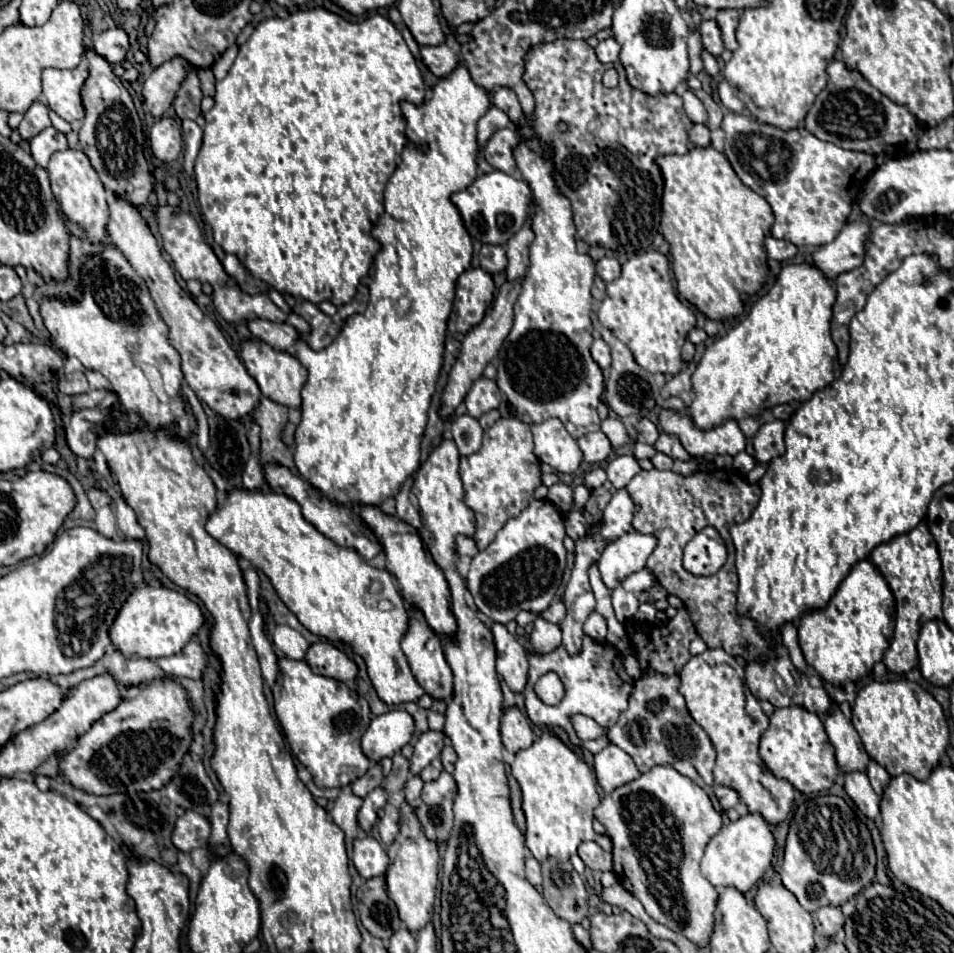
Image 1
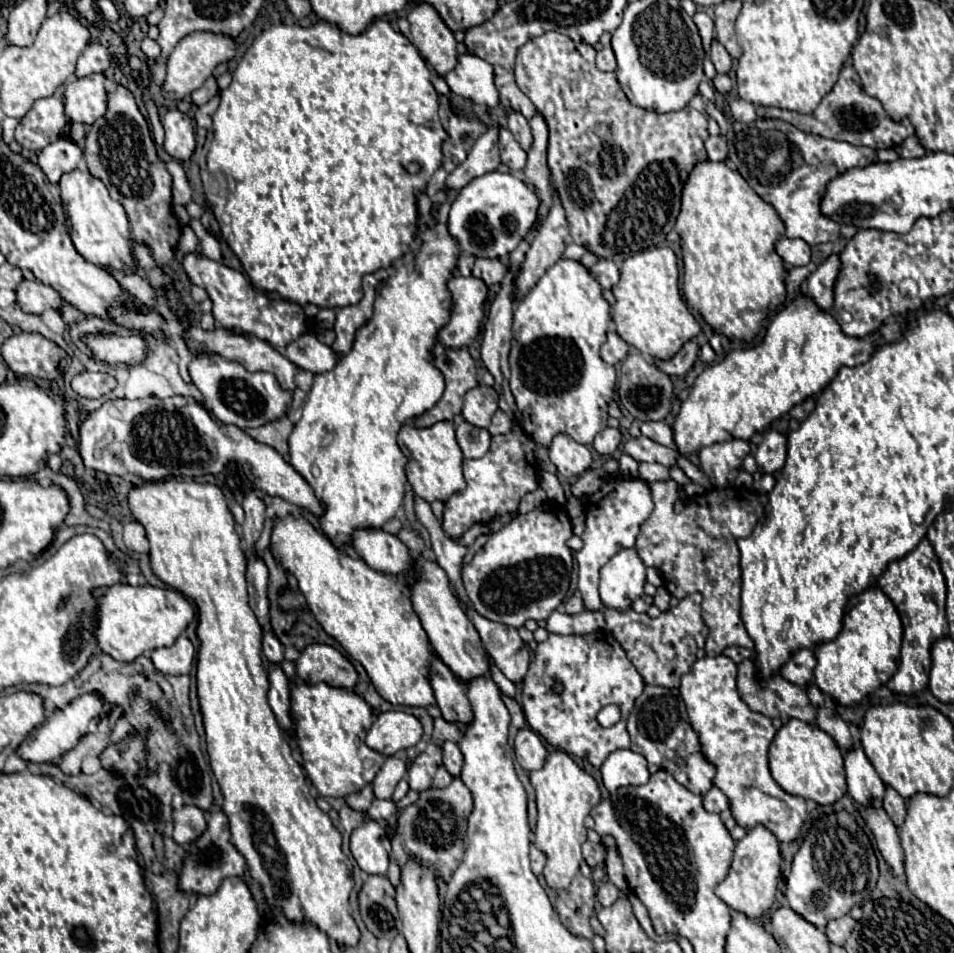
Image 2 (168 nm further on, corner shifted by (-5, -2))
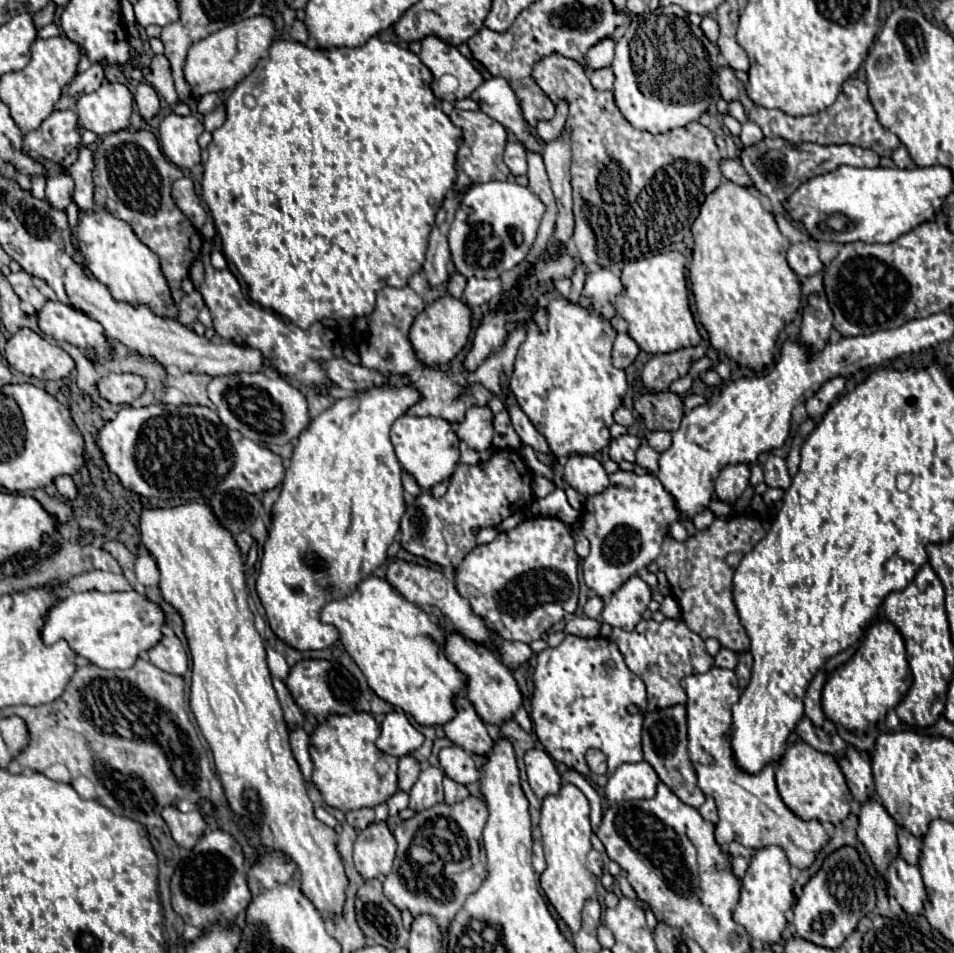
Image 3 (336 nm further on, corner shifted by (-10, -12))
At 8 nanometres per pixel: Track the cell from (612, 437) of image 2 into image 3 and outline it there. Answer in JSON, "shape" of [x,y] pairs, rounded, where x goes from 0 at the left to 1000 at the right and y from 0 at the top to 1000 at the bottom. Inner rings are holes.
{"shape":[[[651,456],[651,459],[647,459],[647,461],[643,461],[640,463],[640,467],[638,467],[638,480],[643,482],[643,484],[659,484],[659,486],[666,486],[666,475],[668,475],[668,471],[670,471],[670,467],[672,467],[672,461],[668,459],[668,456]]]}

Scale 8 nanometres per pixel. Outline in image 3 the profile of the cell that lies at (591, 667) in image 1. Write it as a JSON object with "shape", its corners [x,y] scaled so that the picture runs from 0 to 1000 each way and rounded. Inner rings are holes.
{"shape":[[[594,666],[592,673],[586,679],[573,679],[563,687],[563,700],[559,708],[561,717],[561,727],[557,733],[557,757],[563,775],[569,780],[571,788],[578,792],[578,796],[592,801],[596,807],[603,807],[611,815],[617,815],[622,822],[628,826],[634,826],[636,817],[645,811],[645,807],[653,801],[668,801],[674,796],[672,788],[672,765],[674,765],[674,746],[678,740],[678,729],[676,729],[676,717],[659,704],[659,700],[653,694],[651,683],[647,677],[636,671],[636,668],[605,668],[605,666]],[[659,740],[666,740],[670,748],[661,750],[657,746]],[[615,786],[630,786],[636,792],[638,807],[634,813],[624,813],[617,809],[613,801],[613,790]]]}

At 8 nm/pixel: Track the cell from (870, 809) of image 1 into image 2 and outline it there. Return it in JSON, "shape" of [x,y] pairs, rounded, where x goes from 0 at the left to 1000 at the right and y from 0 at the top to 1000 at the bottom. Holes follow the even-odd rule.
{"shape":[[[908,847],[908,866],[914,870],[920,891],[927,897],[929,906],[935,910],[935,916],[939,920],[948,918],[945,908],[945,889],[941,887],[941,874],[935,859],[929,855],[927,847]]]}

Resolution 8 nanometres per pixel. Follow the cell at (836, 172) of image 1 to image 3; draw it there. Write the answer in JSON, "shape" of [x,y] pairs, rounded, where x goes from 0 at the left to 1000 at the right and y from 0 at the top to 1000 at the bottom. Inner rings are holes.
{"shape":[[[800,146],[798,150],[789,154],[777,156],[775,169],[779,171],[781,179],[787,184],[791,198],[802,205],[812,221],[821,228],[825,228],[825,221],[821,217],[821,209],[833,200],[833,196],[854,184],[861,184],[863,179],[873,179],[879,173],[894,173],[894,175],[921,175],[921,163],[913,156],[896,154],[896,152],[854,152],[854,150],[840,150],[840,152],[829,152],[821,146]]]}

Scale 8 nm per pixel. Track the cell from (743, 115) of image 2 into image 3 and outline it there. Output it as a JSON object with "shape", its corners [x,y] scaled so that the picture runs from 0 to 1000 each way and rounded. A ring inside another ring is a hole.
{"shape":[[[787,127],[779,129],[777,150],[779,150],[781,154],[785,154],[785,152],[794,152],[796,148],[800,148],[800,137],[798,137],[798,133],[791,131],[791,129],[787,129]]]}

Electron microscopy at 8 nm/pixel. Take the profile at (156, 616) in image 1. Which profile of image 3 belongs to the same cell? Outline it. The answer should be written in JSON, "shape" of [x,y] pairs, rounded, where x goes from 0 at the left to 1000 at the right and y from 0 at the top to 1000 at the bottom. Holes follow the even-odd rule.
{"shape":[[[139,618],[118,622],[72,622],[49,641],[43,671],[47,677],[68,671],[81,687],[93,692],[106,702],[133,702],[169,671],[171,647],[173,645],[165,633],[158,633]]]}

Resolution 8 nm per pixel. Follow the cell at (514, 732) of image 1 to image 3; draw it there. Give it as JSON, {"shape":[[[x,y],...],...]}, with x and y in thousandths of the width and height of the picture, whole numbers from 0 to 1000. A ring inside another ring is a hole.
{"shape":[[[557,786],[550,792],[550,803],[552,803],[552,815],[559,832],[569,841],[573,834],[584,834],[588,828],[588,813],[584,811],[580,796],[567,788],[567,786]]]}

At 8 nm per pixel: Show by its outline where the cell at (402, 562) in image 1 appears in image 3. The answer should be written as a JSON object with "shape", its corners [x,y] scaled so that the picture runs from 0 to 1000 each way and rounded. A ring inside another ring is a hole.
{"shape":[[[475,664],[469,668],[469,692],[473,692],[481,700],[481,704],[490,708],[490,731],[508,759],[527,761],[538,754],[540,746],[548,740],[548,729],[536,708],[536,702],[527,698],[515,681],[494,675],[492,671],[485,671],[483,666]]]}

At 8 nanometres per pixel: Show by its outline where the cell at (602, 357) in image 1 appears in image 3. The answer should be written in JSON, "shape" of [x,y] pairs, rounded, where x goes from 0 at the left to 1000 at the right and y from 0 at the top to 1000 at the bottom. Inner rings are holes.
{"shape":[[[647,349],[647,356],[643,358],[643,383],[649,387],[657,387],[668,375],[668,370],[668,360],[657,349]]]}

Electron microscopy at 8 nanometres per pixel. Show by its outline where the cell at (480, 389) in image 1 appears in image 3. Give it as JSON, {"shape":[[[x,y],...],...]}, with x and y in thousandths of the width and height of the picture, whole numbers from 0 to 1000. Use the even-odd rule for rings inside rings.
{"shape":[[[494,427],[490,429],[487,442],[481,444],[477,452],[483,463],[492,467],[492,471],[508,473],[515,469],[517,459],[517,433],[513,427]]]}

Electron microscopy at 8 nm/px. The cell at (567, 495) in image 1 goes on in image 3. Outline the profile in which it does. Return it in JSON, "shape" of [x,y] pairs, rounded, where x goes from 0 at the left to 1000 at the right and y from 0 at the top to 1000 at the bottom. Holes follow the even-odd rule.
{"shape":[[[561,501],[559,505],[559,517],[561,522],[573,522],[580,515],[580,507],[571,501]]]}

